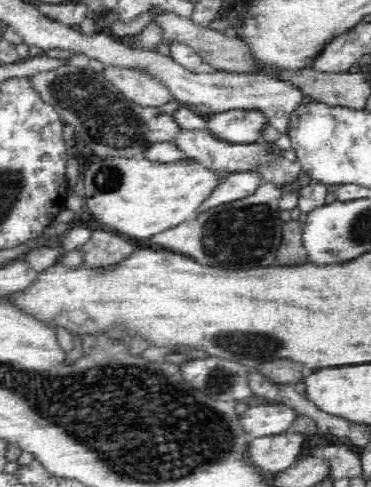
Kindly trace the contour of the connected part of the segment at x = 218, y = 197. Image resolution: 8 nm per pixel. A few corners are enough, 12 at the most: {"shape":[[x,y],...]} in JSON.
{"shape":[[257,173],[227,175],[195,219],[219,205],[251,197],[263,185]]}

